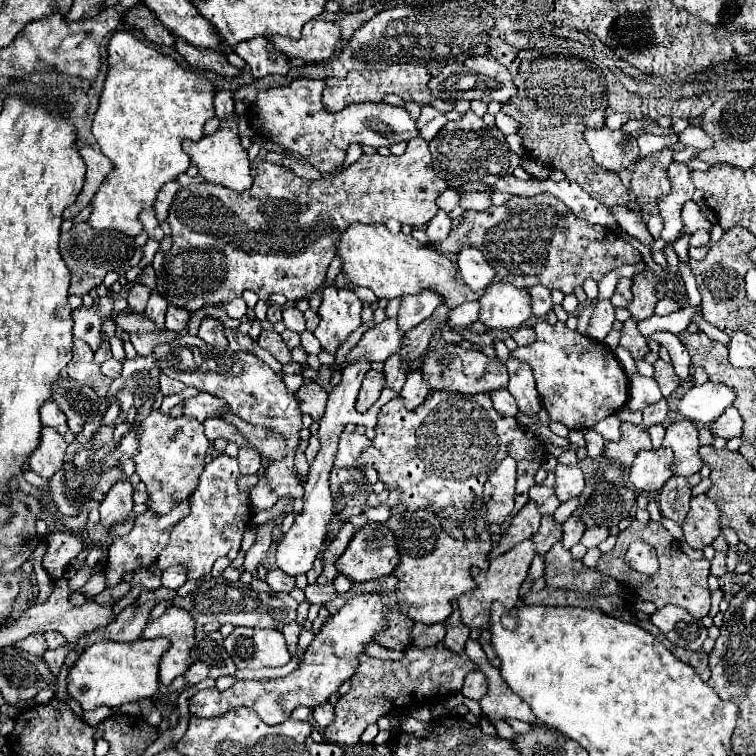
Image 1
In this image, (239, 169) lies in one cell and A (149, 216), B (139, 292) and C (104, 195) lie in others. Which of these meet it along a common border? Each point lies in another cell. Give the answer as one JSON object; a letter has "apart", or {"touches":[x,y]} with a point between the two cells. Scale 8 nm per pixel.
{"A":"apart","B":"apart","C":{"touches":[182,147]}}

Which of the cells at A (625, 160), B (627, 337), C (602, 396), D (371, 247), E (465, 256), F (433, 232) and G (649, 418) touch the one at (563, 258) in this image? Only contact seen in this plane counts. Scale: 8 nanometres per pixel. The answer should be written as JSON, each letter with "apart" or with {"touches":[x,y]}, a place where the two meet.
{"A":"apart","B":"apart","C":"apart","D":{"touches":[437,250]},"E":{"touches":[484,258]},"F":{"touches":[448,234]},"G":"apart"}

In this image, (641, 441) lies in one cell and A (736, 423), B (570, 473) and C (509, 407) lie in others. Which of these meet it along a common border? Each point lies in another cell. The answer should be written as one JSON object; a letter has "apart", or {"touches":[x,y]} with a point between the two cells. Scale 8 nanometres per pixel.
{"A":"apart","B":"apart","C":"apart"}

